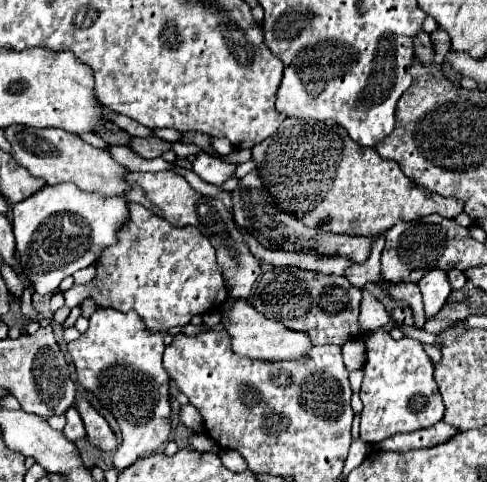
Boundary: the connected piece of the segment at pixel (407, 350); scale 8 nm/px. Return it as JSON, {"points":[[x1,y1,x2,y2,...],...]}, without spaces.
{"points":[[375,331,367,341,365,377,361,385,361,439,379,443,397,433,411,433,433,427,443,419,443,401,433,381,433,361,417,339,403,337,395,341,387,331]]}

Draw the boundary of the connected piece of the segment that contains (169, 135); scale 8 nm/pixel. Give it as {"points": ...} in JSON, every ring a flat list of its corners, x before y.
{"points":[[155,129,153,133,155,133,155,137,163,137,169,143,183,143,183,133,179,133,179,131,173,131,173,129]]}

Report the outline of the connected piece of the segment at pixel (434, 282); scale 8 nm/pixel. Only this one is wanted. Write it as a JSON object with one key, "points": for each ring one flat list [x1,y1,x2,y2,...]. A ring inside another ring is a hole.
{"points":[[431,269,423,275,423,279,417,283,421,293,423,293,423,305,425,305,425,317,435,317,437,311,443,307,447,301,451,287,447,283,445,271,441,269]]}

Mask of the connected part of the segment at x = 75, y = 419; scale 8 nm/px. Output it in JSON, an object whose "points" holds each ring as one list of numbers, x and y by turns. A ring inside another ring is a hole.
{"points":[[75,407,67,409,65,419,67,419,67,425,63,429,63,435,73,443,81,441,85,437,85,427,79,413,77,413,77,409]]}

